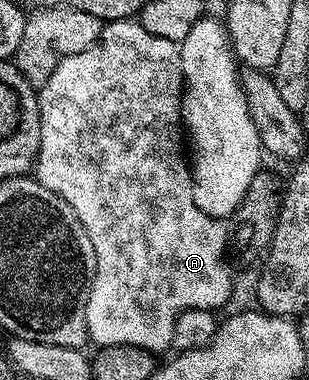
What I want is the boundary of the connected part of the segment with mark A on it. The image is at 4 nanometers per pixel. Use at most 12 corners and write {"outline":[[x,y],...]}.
{"outline":[[104,23],[39,87],[35,180],[95,248],[94,347],[233,294],[180,45]]}

